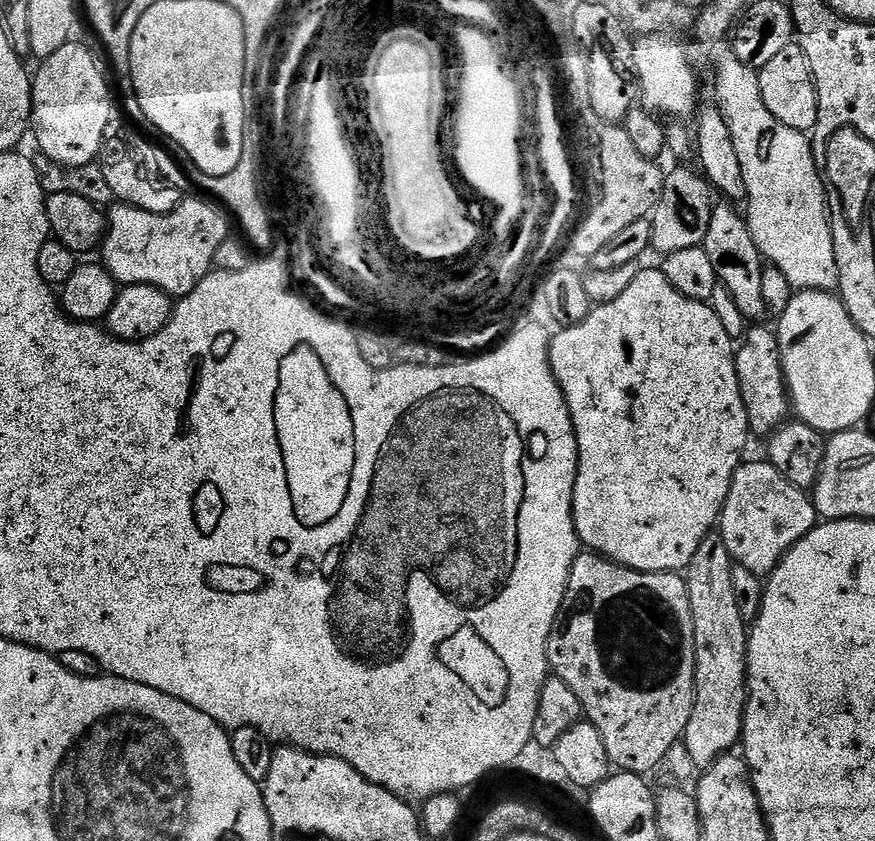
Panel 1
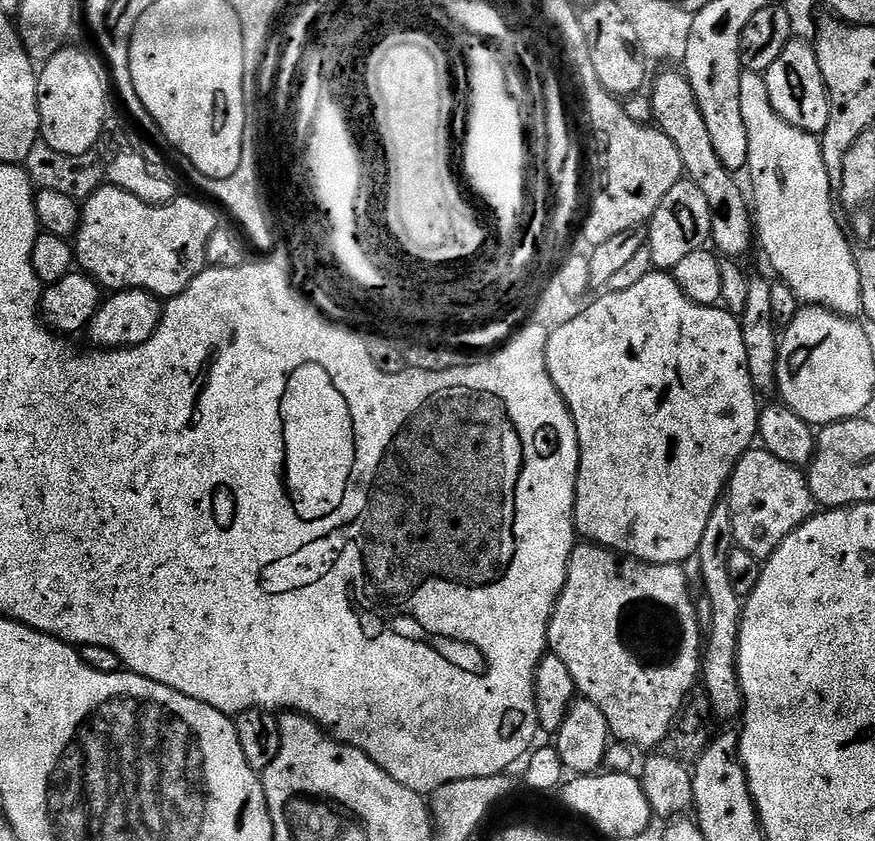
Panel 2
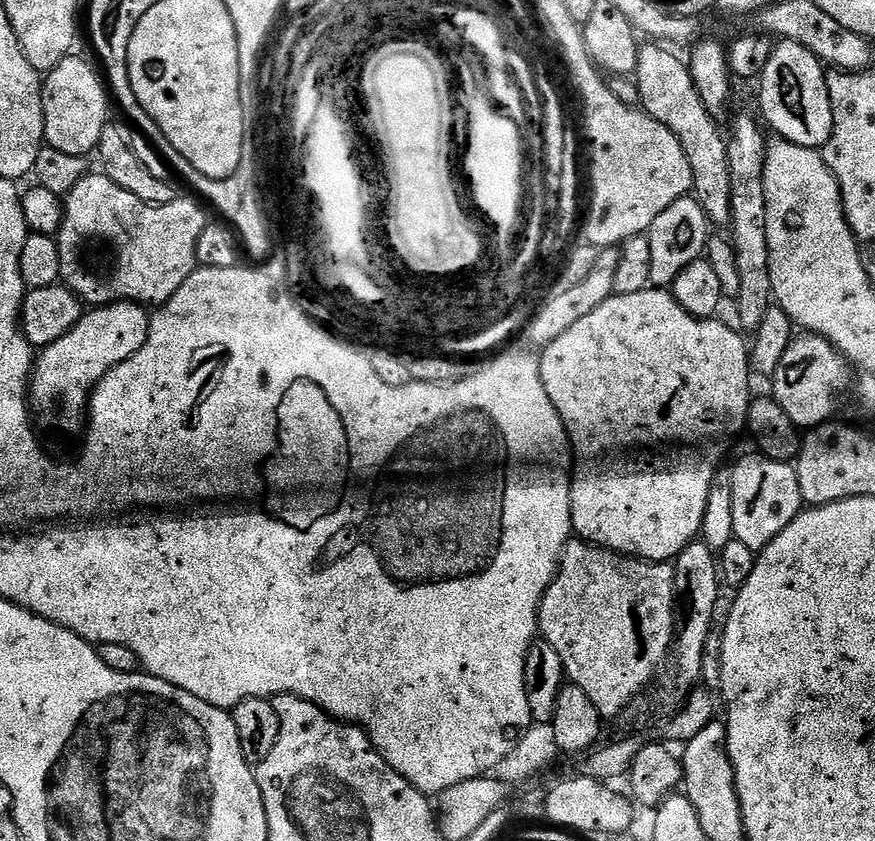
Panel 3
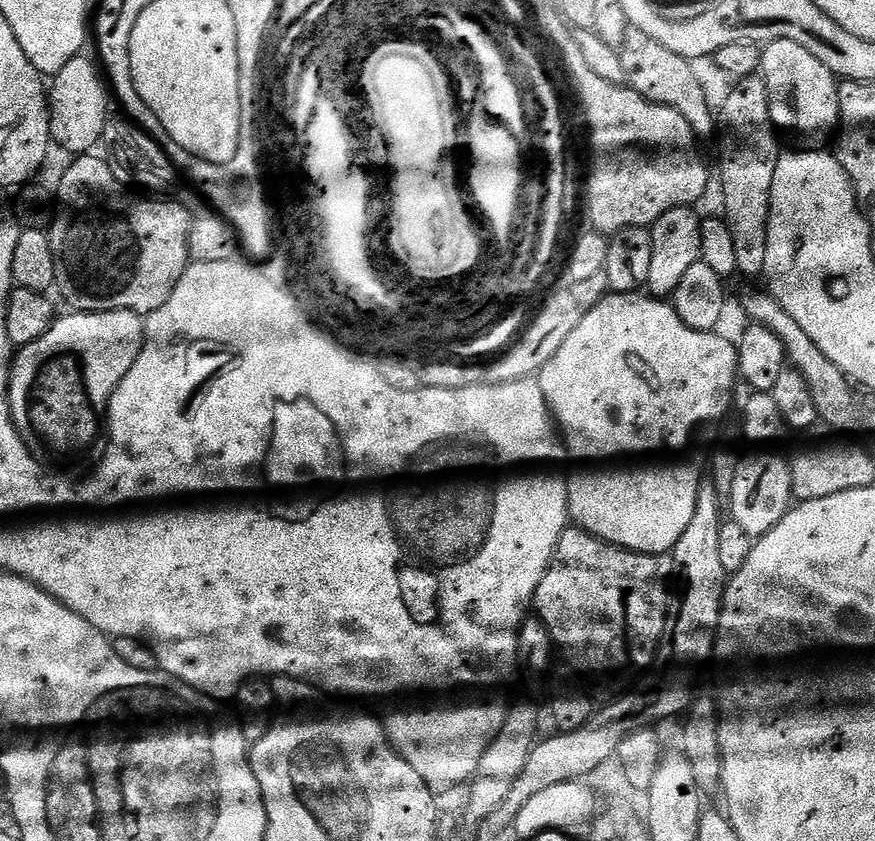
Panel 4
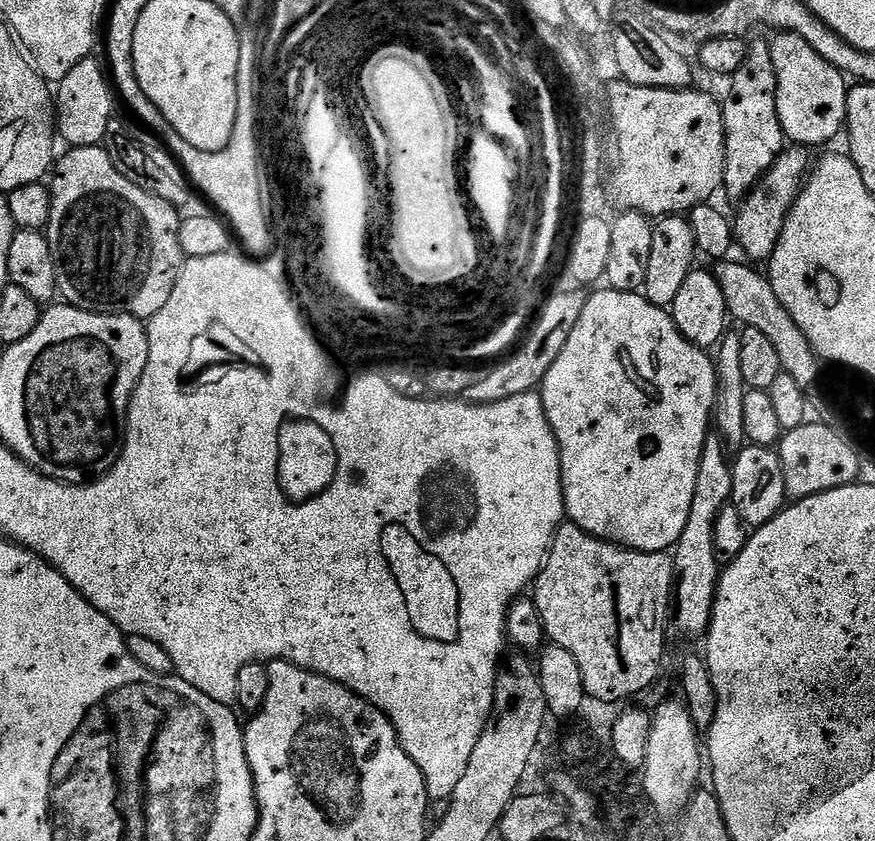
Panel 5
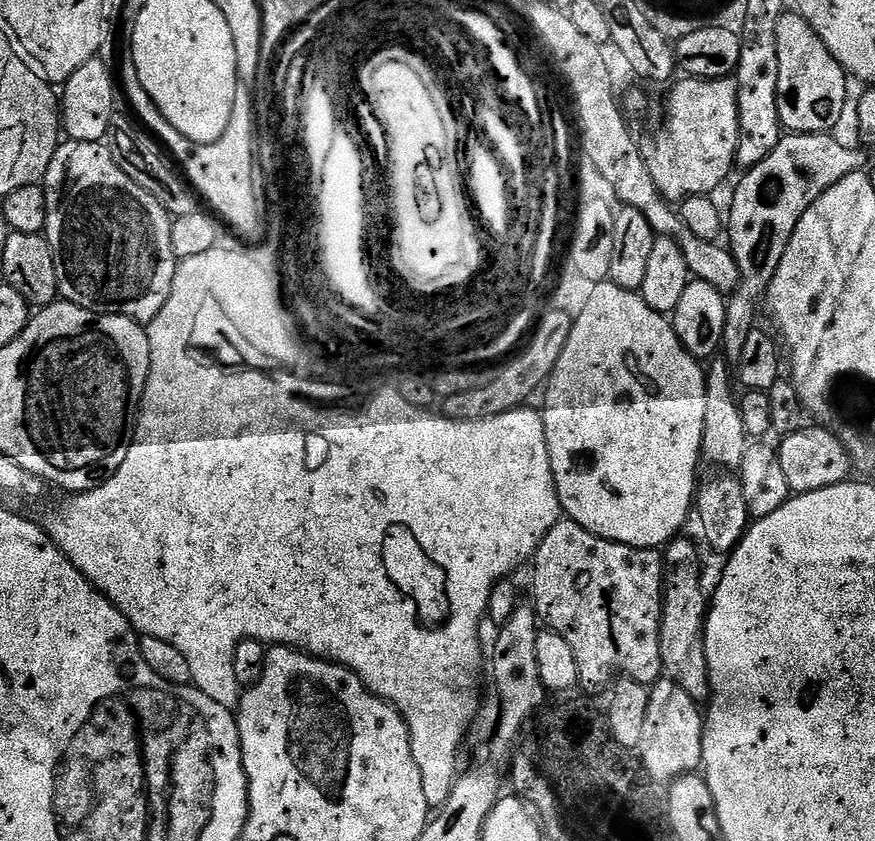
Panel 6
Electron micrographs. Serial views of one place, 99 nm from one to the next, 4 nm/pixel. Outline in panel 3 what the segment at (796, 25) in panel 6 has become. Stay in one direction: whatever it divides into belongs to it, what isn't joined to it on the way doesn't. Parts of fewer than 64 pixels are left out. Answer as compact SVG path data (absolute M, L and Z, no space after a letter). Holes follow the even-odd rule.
M780 40L772 49L766 70L758 78L759 84L759 115L763 123L769 129L772 127L781 141L815 150L823 149L832 136L832 99L825 65L810 54L806 46Z

